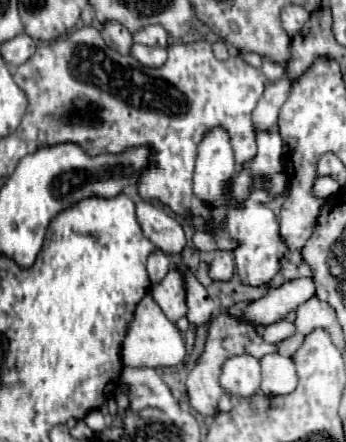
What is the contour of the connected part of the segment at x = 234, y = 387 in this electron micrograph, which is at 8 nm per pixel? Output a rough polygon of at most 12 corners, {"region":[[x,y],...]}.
{"region":[[251,354],[229,358],[219,382],[231,396],[259,392],[261,366]]}

